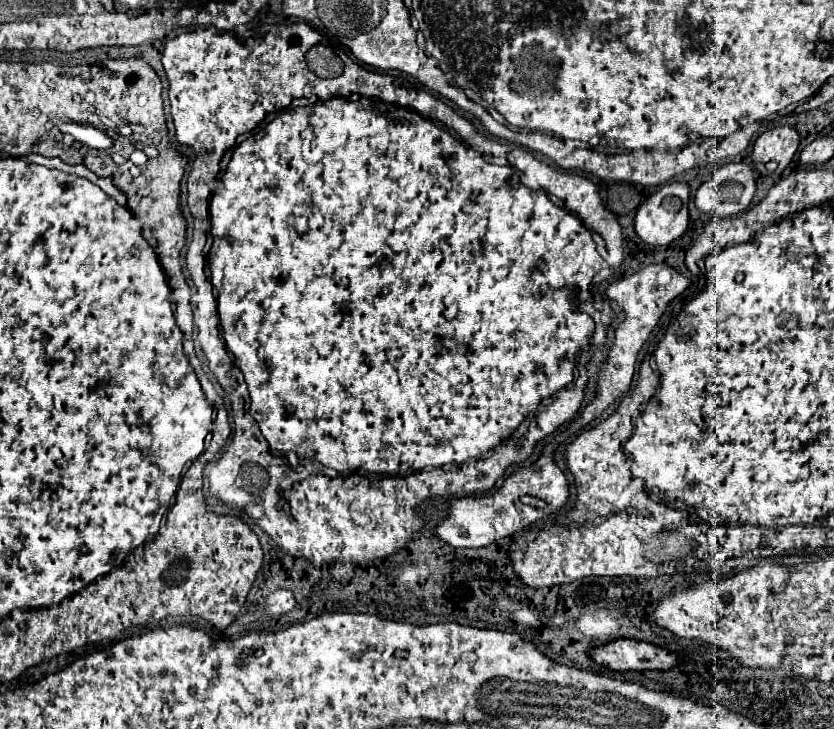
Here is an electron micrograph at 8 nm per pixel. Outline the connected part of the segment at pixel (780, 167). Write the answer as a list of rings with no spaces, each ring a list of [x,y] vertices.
[[[774,127],[764,131],[752,151],[754,167],[762,175],[770,175],[784,171],[784,167],[792,161],[800,145],[800,135],[794,127]]]

